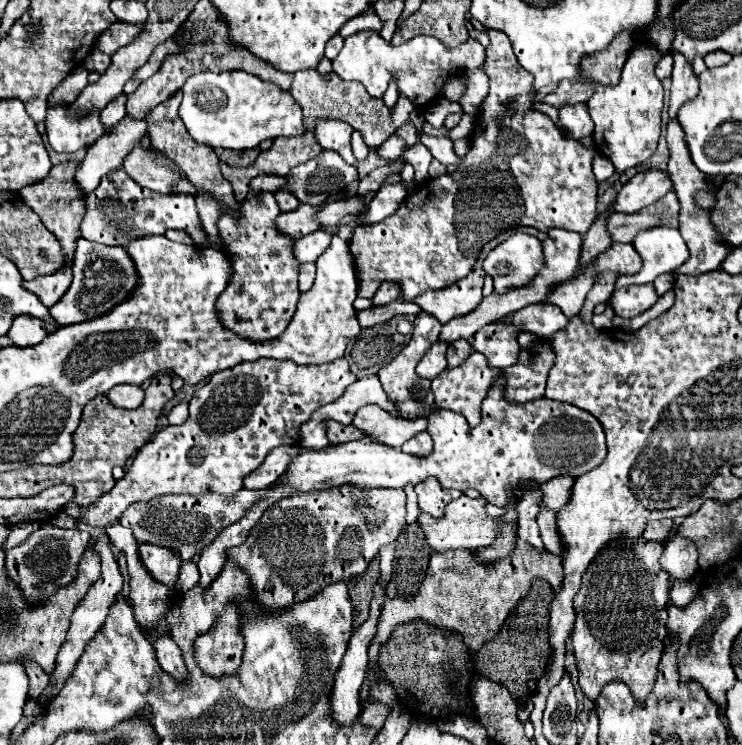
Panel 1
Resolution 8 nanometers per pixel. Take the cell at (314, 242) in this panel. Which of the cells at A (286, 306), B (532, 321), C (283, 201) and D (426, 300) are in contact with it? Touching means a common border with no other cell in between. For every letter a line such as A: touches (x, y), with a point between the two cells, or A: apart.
A: touches (292, 253)
B: apart
C: apart
D: apart

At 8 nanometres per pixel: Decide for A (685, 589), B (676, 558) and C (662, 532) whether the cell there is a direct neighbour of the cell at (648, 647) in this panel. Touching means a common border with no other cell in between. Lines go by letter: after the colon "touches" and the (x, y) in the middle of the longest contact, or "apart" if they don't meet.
A: touches (669, 595)
B: touches (661, 565)
C: touches (650, 541)

